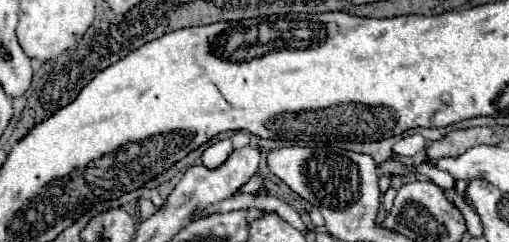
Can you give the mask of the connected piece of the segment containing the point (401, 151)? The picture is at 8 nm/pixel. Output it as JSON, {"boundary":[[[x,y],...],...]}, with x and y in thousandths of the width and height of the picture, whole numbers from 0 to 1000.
{"boundary":[[[802,558],[774,599],[774,632],[782,640],[817,640],[837,607],[837,574],[829,558]]]}

